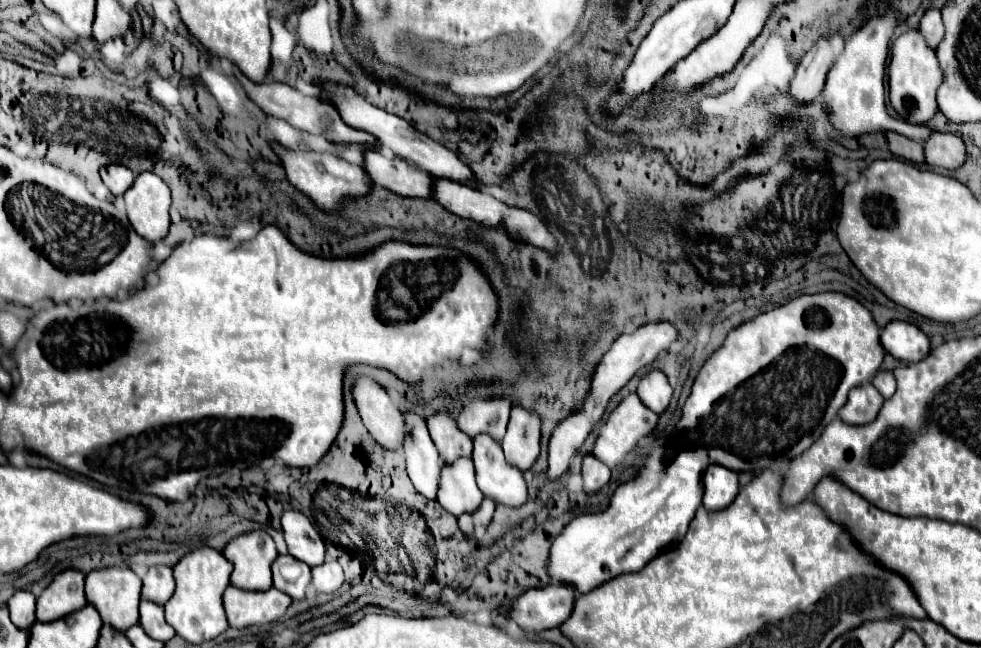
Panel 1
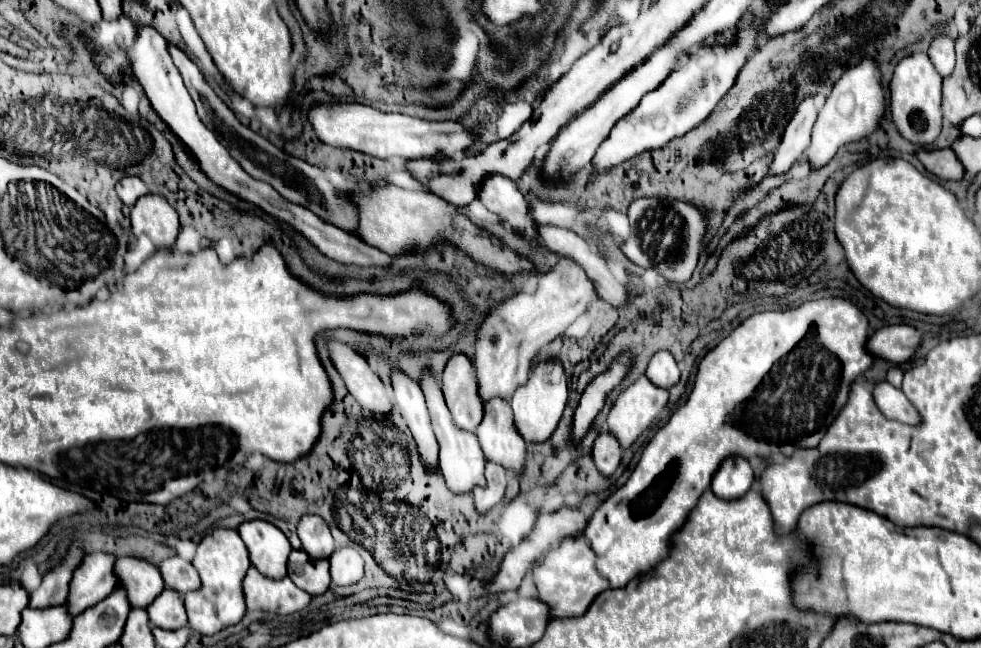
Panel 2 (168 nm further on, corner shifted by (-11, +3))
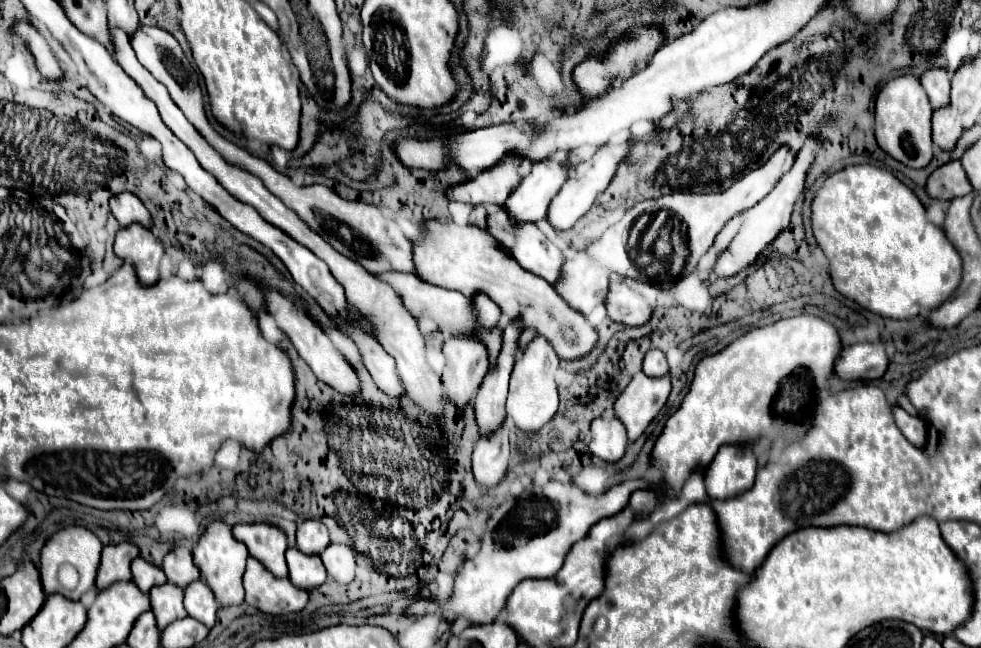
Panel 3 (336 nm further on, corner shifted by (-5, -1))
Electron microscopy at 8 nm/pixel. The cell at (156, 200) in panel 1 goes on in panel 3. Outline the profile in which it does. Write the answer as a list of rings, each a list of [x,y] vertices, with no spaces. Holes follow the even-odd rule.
[[[133,224],[117,232],[115,254],[123,260],[129,260],[137,270],[137,280],[149,286],[159,280],[159,262],[165,254],[165,248],[155,240],[151,230]]]

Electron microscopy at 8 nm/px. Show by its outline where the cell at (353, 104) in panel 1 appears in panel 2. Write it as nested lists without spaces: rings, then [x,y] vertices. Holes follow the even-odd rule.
[[[499,174],[487,176],[487,180],[479,184],[477,200],[483,202],[489,212],[501,216],[501,220],[507,222],[513,232],[527,240],[535,240],[535,220],[531,216],[529,204],[511,180]]]

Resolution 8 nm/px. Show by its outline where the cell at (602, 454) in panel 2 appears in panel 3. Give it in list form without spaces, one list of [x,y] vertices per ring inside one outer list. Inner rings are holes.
[[[615,416],[593,420],[591,432],[593,432],[593,442],[589,444],[589,448],[597,458],[605,462],[617,462],[625,454],[629,444],[627,432],[621,420],[617,420]]]

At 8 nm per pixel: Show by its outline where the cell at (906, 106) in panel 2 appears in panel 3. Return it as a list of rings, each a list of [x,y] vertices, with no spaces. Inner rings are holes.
[[[911,74],[887,82],[875,100],[875,138],[879,148],[907,168],[927,168],[933,158],[931,106],[919,80]]]

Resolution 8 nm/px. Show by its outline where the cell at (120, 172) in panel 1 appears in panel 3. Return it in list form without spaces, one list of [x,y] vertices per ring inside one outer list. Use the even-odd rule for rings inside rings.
[[[129,192],[117,194],[111,198],[111,214],[117,218],[121,228],[127,228],[131,224],[141,224],[143,228],[153,228],[151,222],[151,214],[149,210],[143,206],[143,202]]]

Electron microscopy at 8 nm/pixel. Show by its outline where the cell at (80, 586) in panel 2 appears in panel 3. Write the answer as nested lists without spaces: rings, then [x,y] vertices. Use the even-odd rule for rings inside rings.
[[[131,542],[105,546],[95,588],[99,590],[99,588],[111,586],[113,582],[131,580],[131,562],[137,556],[139,556],[139,546],[135,546]]]

